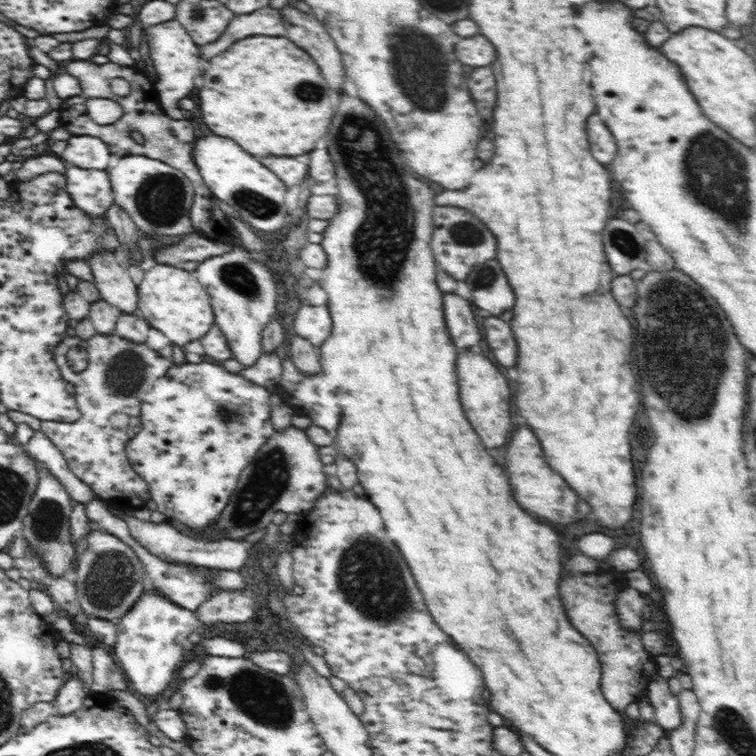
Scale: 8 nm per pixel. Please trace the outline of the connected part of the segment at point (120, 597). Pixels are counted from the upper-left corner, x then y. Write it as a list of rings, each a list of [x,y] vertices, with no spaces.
[[[93,528],[86,536],[86,548],[80,552],[73,572],[77,601],[88,616],[116,620],[134,606],[145,591],[145,566],[134,550],[114,535]]]

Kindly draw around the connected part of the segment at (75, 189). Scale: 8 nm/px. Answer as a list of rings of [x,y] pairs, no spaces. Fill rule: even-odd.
[[[68,164],[64,172],[66,190],[78,208],[105,218],[105,212],[115,202],[111,182],[106,170],[83,169]]]

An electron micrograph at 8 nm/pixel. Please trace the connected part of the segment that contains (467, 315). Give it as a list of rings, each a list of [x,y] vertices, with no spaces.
[[[446,292],[444,294],[446,328],[448,328],[452,343],[459,350],[478,346],[480,340],[482,340],[472,305],[472,302],[456,296],[454,292]]]

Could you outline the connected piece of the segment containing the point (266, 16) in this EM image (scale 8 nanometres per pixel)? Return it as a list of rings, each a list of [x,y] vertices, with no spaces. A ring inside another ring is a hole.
[[[262,8],[252,14],[236,16],[230,22],[228,30],[216,42],[212,42],[212,46],[204,46],[200,50],[202,58],[204,60],[212,58],[212,56],[224,52],[226,48],[230,48],[236,40],[242,40],[246,36],[256,36],[256,34],[262,34],[262,36],[284,36],[286,34],[282,16],[276,8]]]

